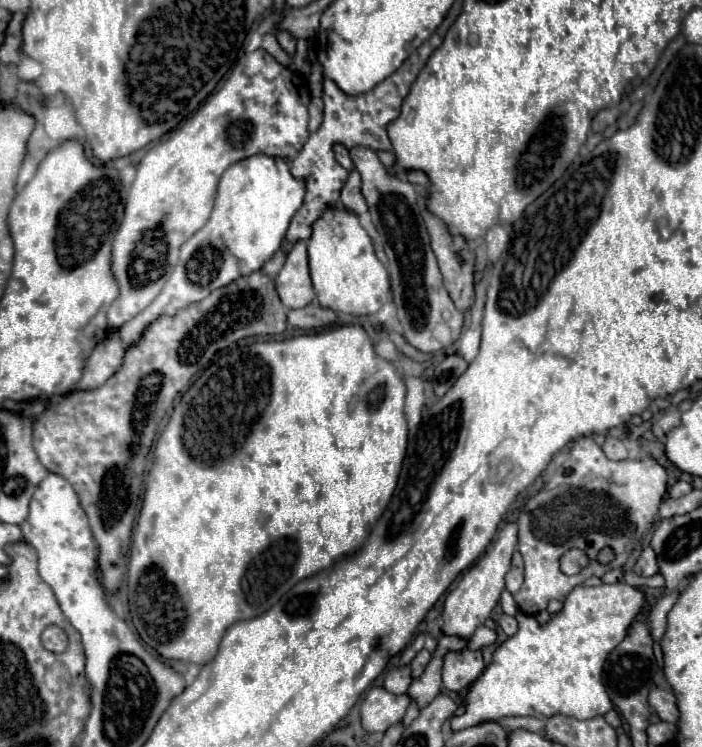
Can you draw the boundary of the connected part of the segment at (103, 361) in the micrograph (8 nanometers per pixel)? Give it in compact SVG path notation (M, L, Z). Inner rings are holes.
M111 333L105 341L101 341L95 351L89 355L85 373L77 383L77 389L95 389L103 385L123 363L125 349L121 347L119 333Z

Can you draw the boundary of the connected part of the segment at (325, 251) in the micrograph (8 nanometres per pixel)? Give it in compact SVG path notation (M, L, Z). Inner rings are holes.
M329 207L315 221L309 239L309 269L319 305L325 309L357 317L373 317L383 303L391 299L389 275L375 255L371 237L359 225L357 215L345 209Z

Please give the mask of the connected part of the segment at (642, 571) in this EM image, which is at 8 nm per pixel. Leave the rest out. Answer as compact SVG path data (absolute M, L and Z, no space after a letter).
M645 547L645 549L641 551L641 555L639 555L639 559L637 559L633 571L635 571L637 575L643 575L643 577L651 577L651 575L655 575L655 573L659 571L659 569L657 569L657 561L655 561L653 549Z

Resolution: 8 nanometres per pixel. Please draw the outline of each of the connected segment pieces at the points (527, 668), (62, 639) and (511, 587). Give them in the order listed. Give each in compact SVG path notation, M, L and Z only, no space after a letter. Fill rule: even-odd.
M615 583L615 585L599 585L599 587L583 587L583 585L575 587L567 595L561 611L553 613L545 625L541 625L531 615L517 613L519 631L495 649L491 663L471 683L463 699L465 713L451 717L451 729L459 731L477 725L481 721L495 721L511 715L531 715L537 719L549 719L557 713L577 717L577 719L605 715L607 711L613 709L613 705L601 683L601 667L607 655L621 643L629 623L635 619L635 615L641 609L643 609L643 593L639 589L633 589L627 583Z
M51 625L43 631L43 645L49 649L49 651L55 651L55 653L61 653L65 651L67 647L67 635L63 633L63 629Z
M515 551L515 553L513 553L511 569L509 569L507 577L505 577L505 589L507 589L509 593L517 593L521 585L523 585L523 559L521 559L521 555Z

